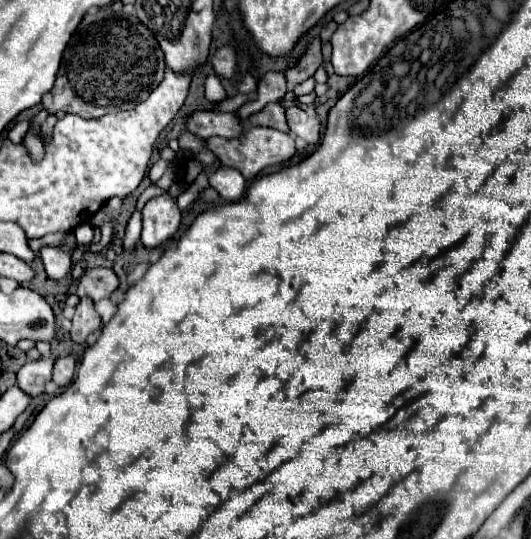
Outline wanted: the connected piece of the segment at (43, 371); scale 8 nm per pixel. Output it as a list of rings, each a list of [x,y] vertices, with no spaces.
[[[49,359],[39,361],[27,361],[23,369],[17,373],[17,385],[31,397],[37,397],[45,391],[45,383],[51,379],[53,363]]]

